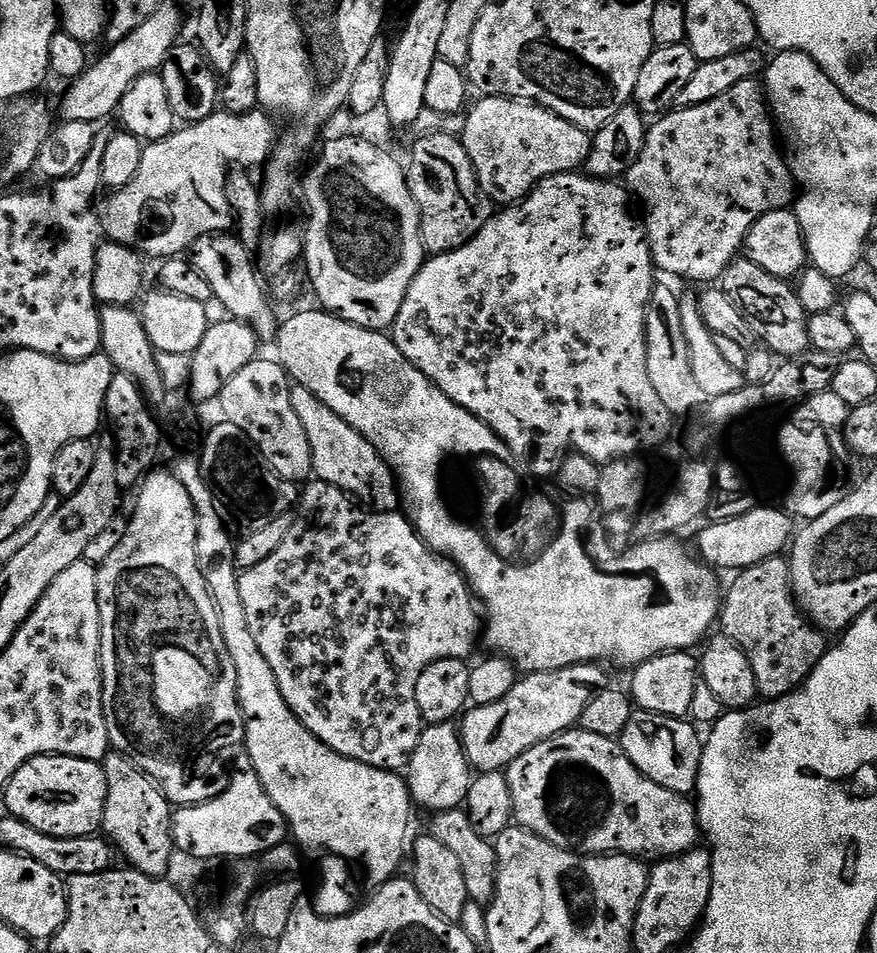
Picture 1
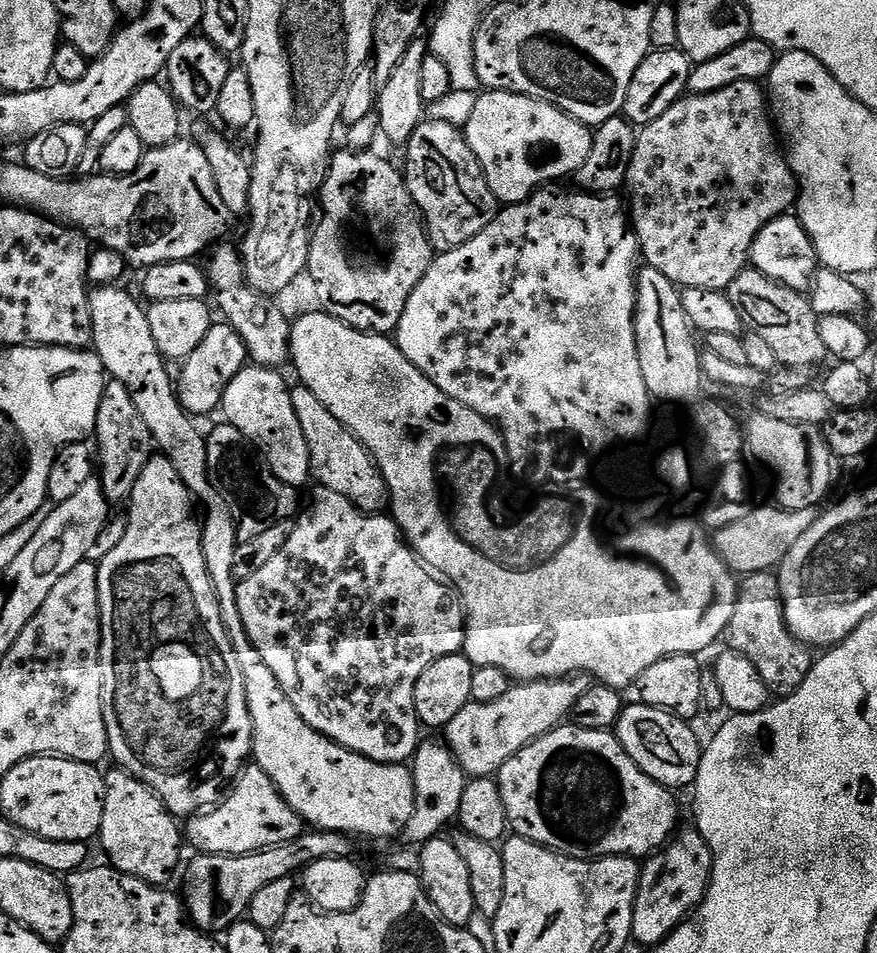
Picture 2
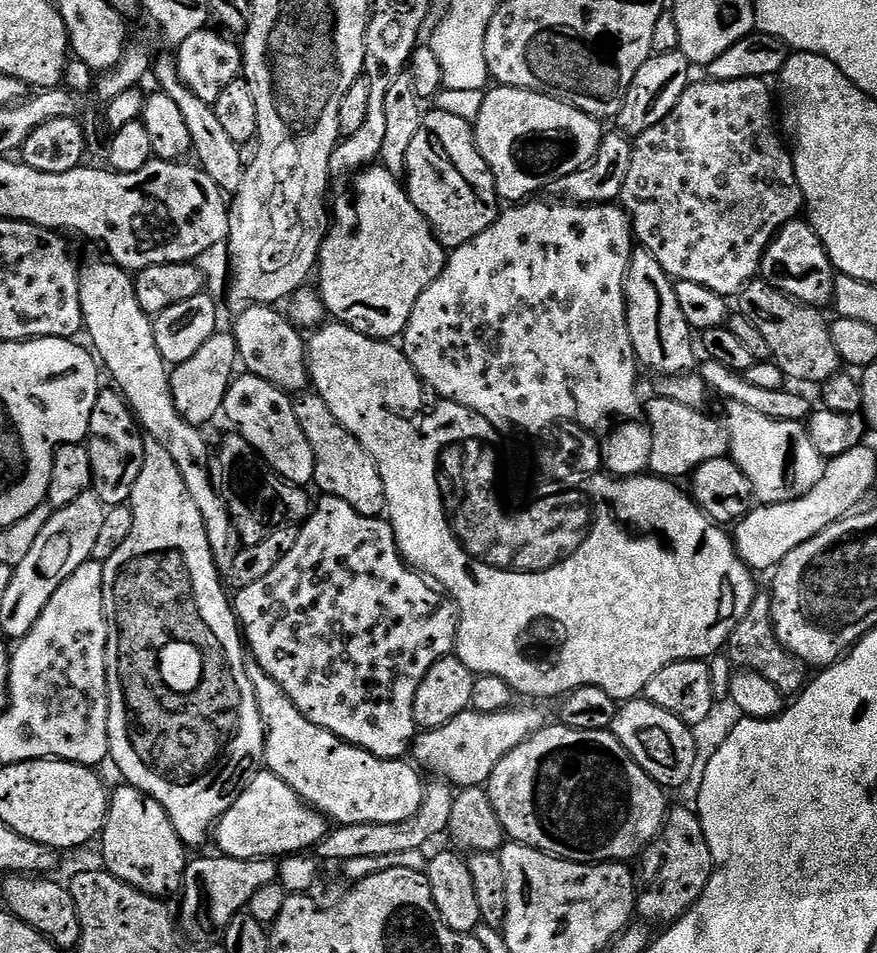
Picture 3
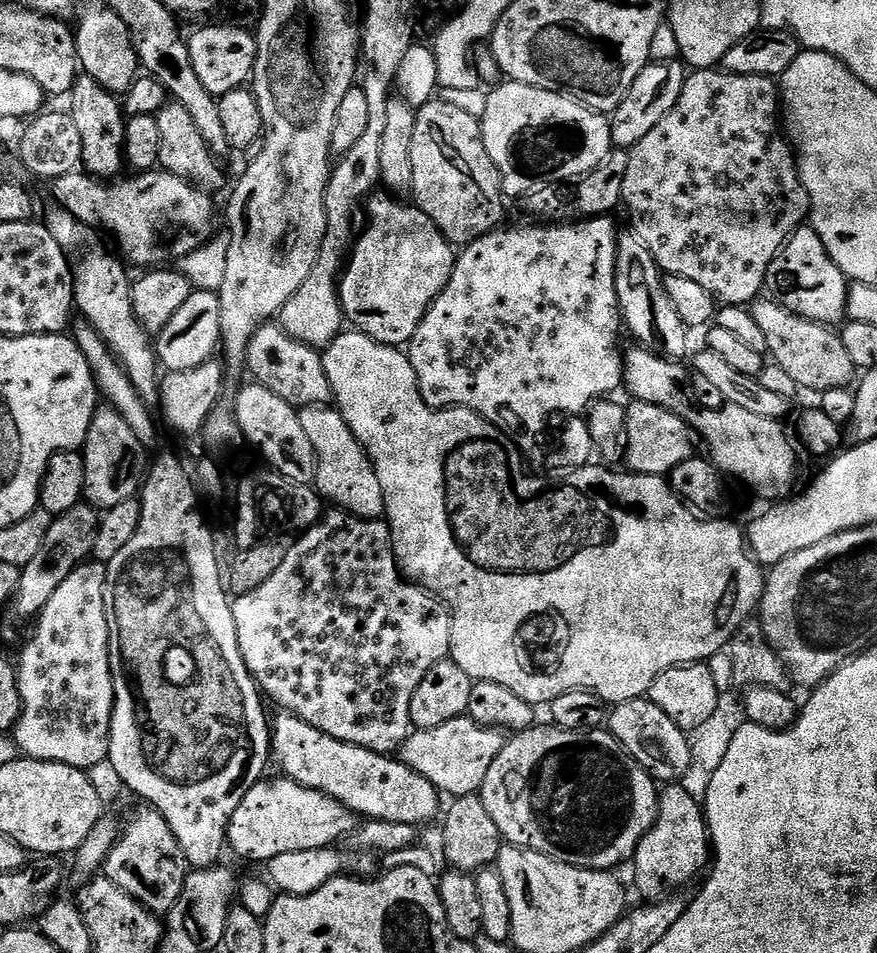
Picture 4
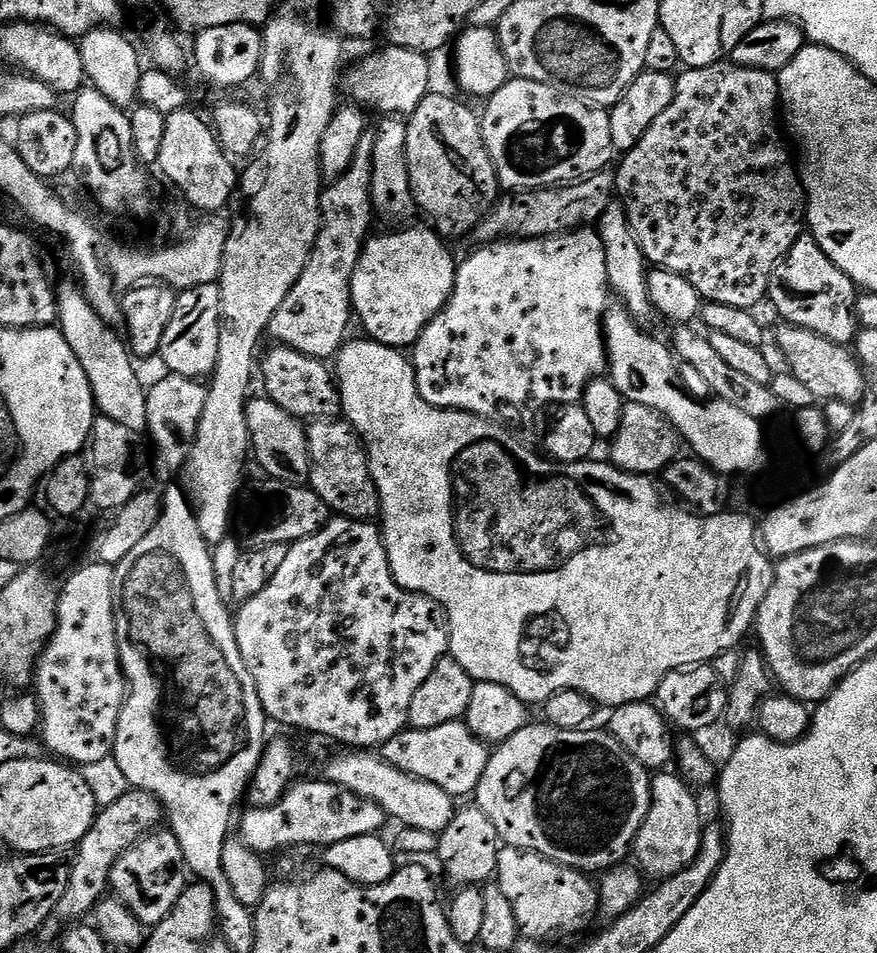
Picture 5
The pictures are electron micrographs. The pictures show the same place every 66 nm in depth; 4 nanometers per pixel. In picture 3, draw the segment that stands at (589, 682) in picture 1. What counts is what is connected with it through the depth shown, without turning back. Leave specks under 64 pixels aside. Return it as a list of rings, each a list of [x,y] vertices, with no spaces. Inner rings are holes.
[[[524,702],[521,708],[513,706],[499,712],[469,710],[458,714],[458,718],[446,722],[446,726],[421,731],[412,741],[411,759],[421,769],[429,768],[436,772],[432,774],[447,780],[457,789],[487,785],[494,766],[498,766],[498,762],[502,762],[502,758],[506,758],[510,750],[522,746],[526,738],[545,727],[543,710],[532,704],[535,703]]]

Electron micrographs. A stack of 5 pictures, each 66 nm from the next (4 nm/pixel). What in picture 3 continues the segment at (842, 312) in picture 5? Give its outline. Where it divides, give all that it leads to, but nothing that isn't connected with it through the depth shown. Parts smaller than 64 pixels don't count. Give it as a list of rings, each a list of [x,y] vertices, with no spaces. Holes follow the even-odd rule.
[[[797,218],[782,226],[779,234],[770,242],[760,263],[760,276],[773,290],[786,294],[791,300],[823,309],[832,303],[837,273],[812,225],[807,219]]]

